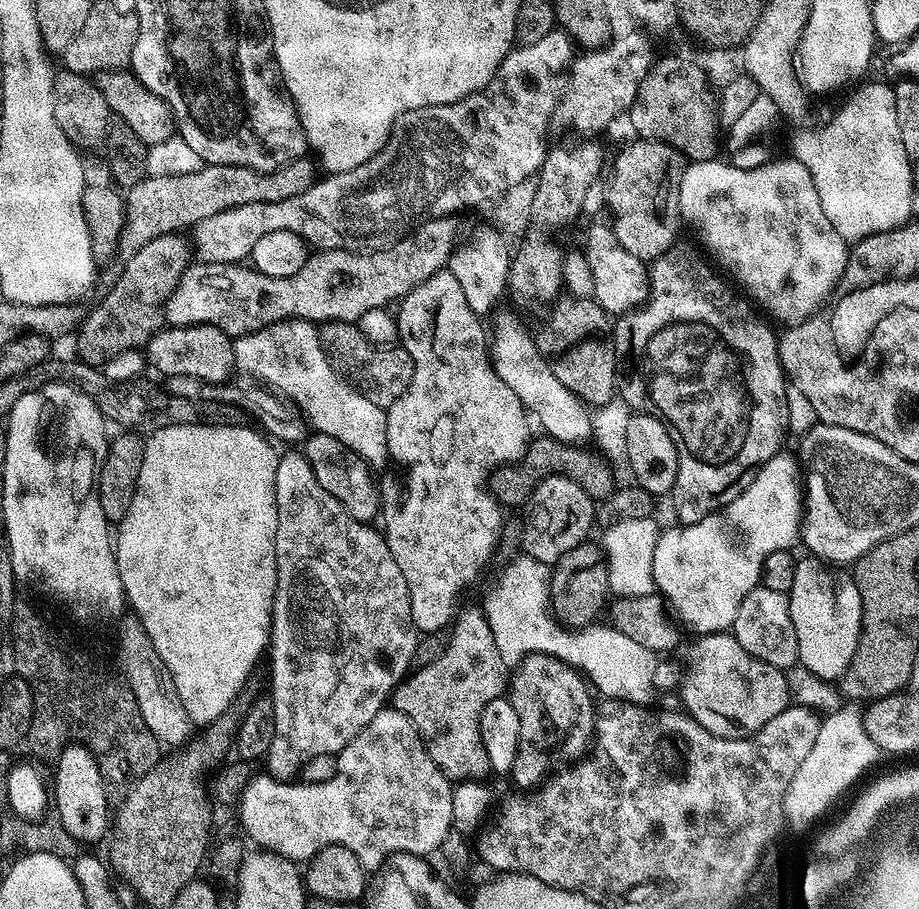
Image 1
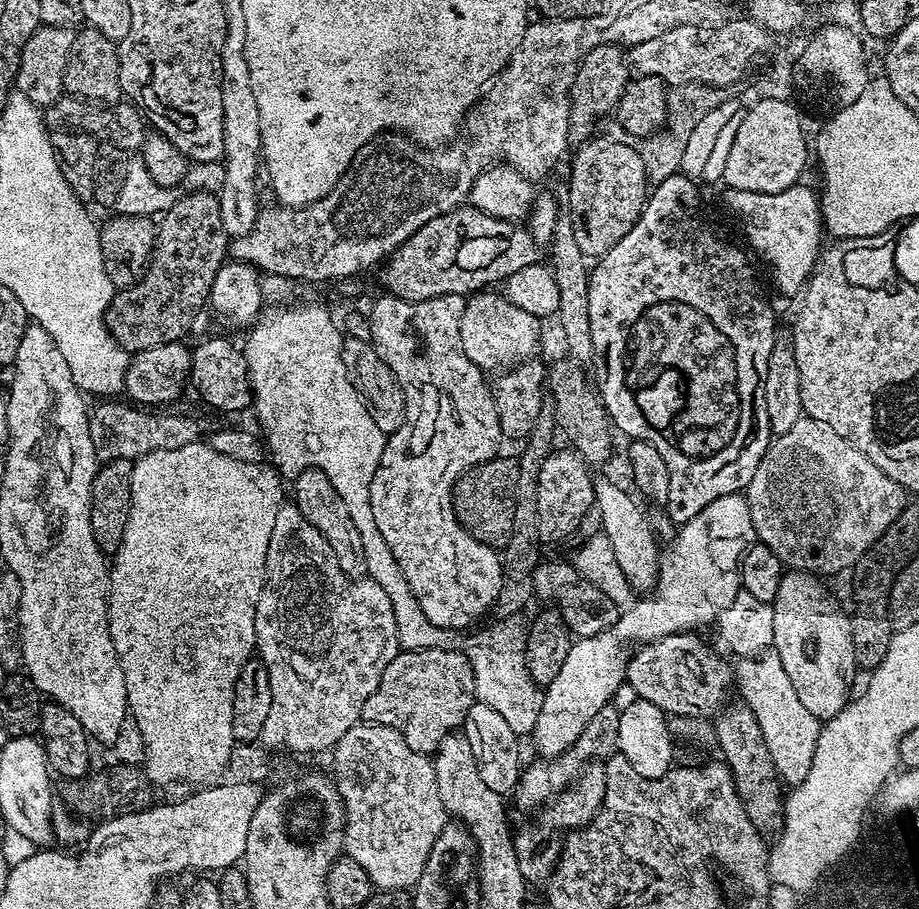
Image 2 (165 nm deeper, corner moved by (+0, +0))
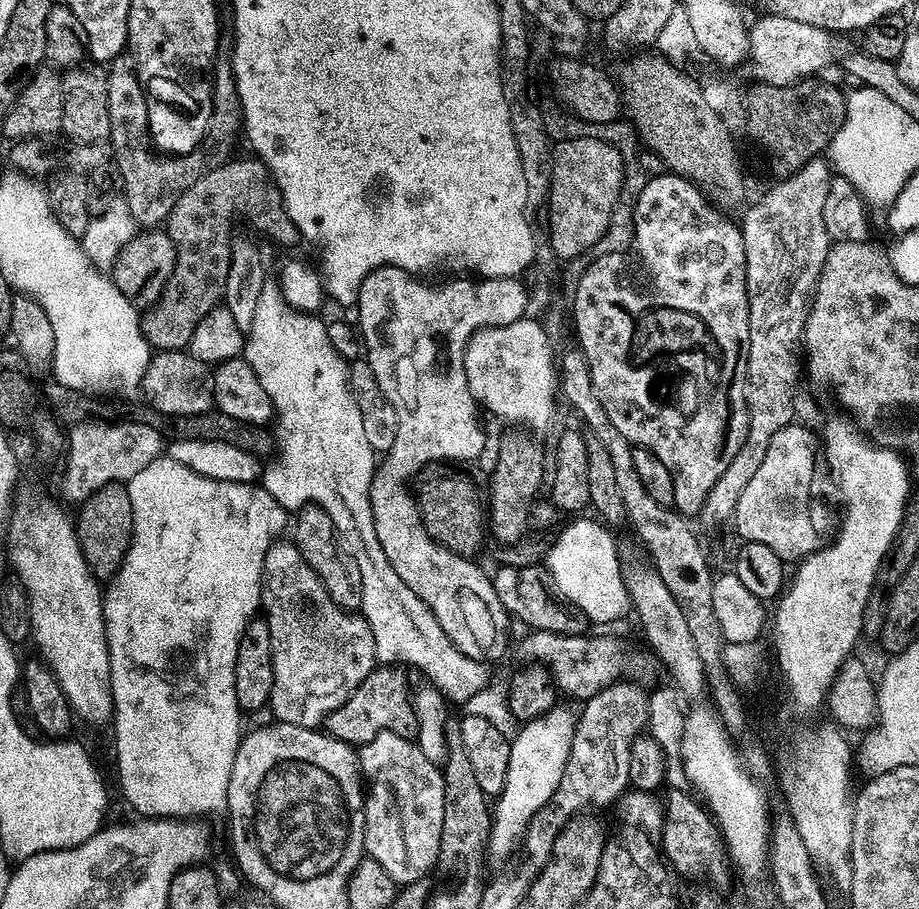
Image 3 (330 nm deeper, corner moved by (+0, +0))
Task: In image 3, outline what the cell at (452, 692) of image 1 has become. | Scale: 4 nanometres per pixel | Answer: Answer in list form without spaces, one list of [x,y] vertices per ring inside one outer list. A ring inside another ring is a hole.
[[[377,666],[356,689],[322,721],[323,731],[342,742],[359,746],[370,742],[378,734],[393,732],[409,738],[416,735],[416,715],[410,703],[410,690],[404,686],[404,676],[395,667]]]

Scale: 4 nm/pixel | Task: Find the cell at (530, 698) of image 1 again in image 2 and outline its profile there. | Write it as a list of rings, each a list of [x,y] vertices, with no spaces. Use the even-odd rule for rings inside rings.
[[[596,762],[585,768],[583,773],[575,777],[567,788],[559,789],[554,802],[547,805],[546,811],[548,813],[538,817],[536,824],[524,824],[520,829],[515,829],[512,837],[514,852],[518,858],[522,878],[528,886],[543,885],[551,878],[560,857],[562,844],[559,838],[561,834],[565,830],[583,828],[587,825],[596,816],[605,798],[606,774],[604,773],[604,764]],[[550,834],[554,838],[557,837],[557,840],[544,840]]]

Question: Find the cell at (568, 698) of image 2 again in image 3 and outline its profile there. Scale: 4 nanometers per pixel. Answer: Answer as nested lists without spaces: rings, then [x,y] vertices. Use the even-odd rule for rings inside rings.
[[[555,706],[534,720],[525,723],[518,736],[512,736],[510,743],[510,766],[506,770],[506,786],[495,797],[492,813],[492,829],[488,835],[486,852],[496,860],[504,860],[513,855],[512,848],[519,849],[528,830],[528,824],[546,802],[558,790],[566,762],[570,758],[570,746],[576,732],[575,715],[566,708]]]

